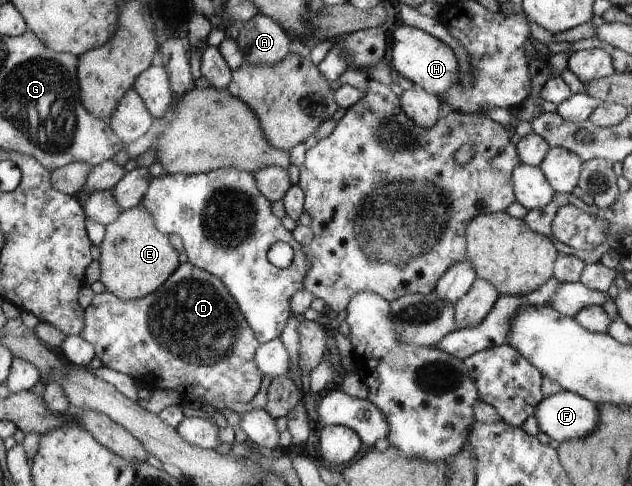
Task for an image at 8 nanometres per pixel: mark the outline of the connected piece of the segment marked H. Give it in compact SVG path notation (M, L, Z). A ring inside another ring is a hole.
M405 24L398 26L392 34L390 62L399 75L439 97L460 80L458 61L452 48L429 32Z

